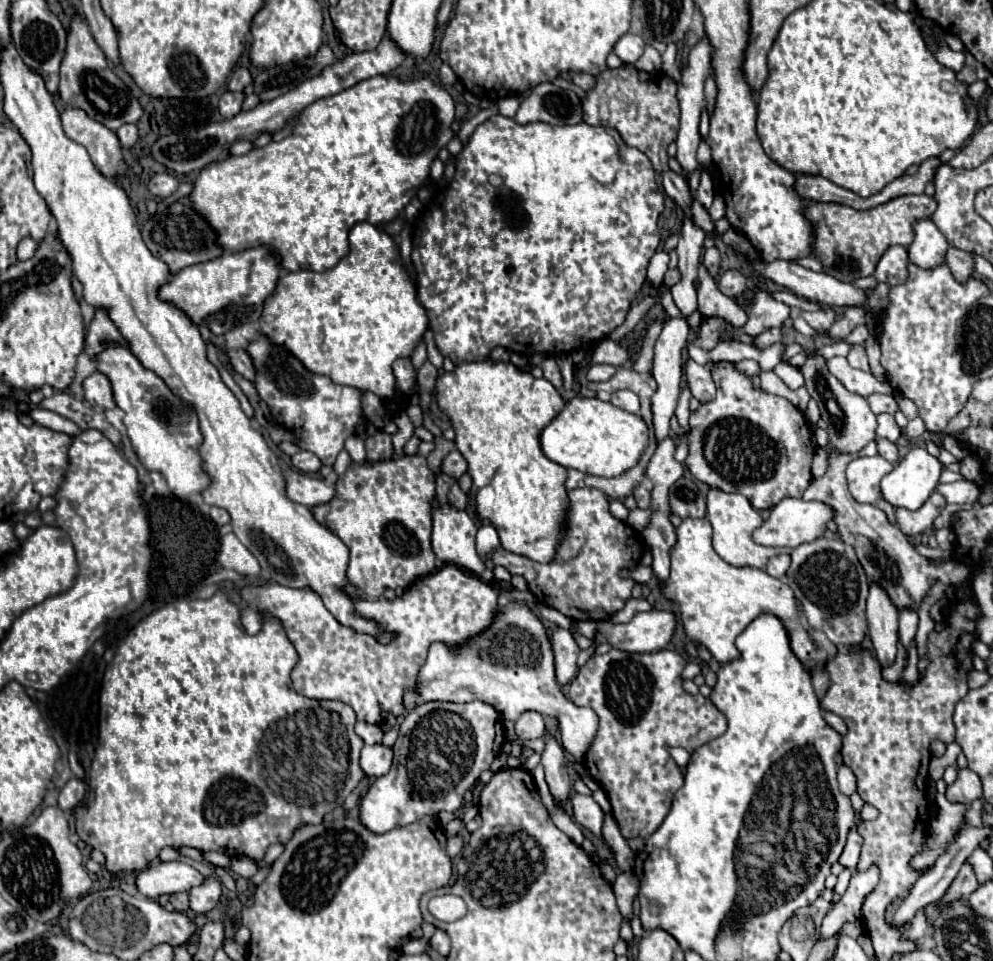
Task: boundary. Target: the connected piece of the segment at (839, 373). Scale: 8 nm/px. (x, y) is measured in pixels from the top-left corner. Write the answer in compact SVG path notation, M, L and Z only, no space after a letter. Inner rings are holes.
M832 358L826 360L828 370L832 376L836 376L850 392L860 394L862 398L868 398L870 394L892 394L892 386L888 382L878 382L870 372L856 370L848 364L846 358Z

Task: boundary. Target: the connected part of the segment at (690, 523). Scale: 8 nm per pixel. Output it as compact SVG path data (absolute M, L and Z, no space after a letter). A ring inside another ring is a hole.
M686 518L676 532L678 542L670 552L672 570L662 590L672 602L680 606L680 620L686 628L686 634L694 638L694 642L704 644L720 664L732 662L740 658L734 642L744 632L744 628L760 614L772 614L780 618L784 628L788 630L790 648L802 662L804 670L812 674L814 670L826 668L828 654L814 644L806 628L800 624L798 600L788 584L766 574L764 570L750 566L736 568L724 562L712 548L712 524L708 522L708 518Z

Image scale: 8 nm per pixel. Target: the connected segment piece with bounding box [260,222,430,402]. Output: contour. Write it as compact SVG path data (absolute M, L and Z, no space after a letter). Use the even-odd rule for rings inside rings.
M358 222L352 230L350 230L350 252L348 256L344 256L334 268L326 270L326 272L312 272L312 270L300 270L300 272L288 272L284 276L280 276L278 280L278 286L274 290L274 294L266 300L264 304L264 314L260 318L260 332L266 334L274 344L280 344L284 348L288 348L310 372L314 374L324 374L324 376L330 376L336 384L342 384L342 386L354 386L354 388L364 388L368 392L374 392L376 396L380 396L382 400L390 402L396 394L394 386L396 386L396 378L392 374L392 364L398 360L398 358L410 358L414 348L422 342L424 338L424 332L428 330L428 316L426 316L426 308L418 302L416 298L416 286L410 278L410 272L408 268L404 266L402 262L402 256L400 256L400 250L398 250L398 244L394 242L394 238L390 234L386 234L384 230L380 230L378 226L370 224L370 222Z

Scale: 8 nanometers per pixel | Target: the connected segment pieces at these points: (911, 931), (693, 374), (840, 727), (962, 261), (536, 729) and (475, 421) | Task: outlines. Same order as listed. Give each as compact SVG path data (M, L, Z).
M920 910L920 912L916 914L916 918L912 920L912 926L902 934L902 938L916 942L918 938L924 936L924 932L926 932L926 918L924 918L924 912Z
M688 360L688 364L686 364L686 382L692 390L692 396L700 404L710 402L710 398L714 398L714 394L716 394L716 386L714 386L710 370L706 366L696 364L694 360Z
M825 712L824 719L826 720L827 724L834 728L839 734L844 735L848 731L846 723L842 718L834 714L833 712Z
M948 248L946 264L958 282L968 282L974 276L974 258L970 252L964 252L958 248Z
M524 712L516 722L516 734L522 740L544 736L544 718L538 712Z
M462 362L454 372L446 372L436 382L436 398L440 410L450 416L456 430L456 448L468 460L468 474L472 476L470 498L482 522L496 528L502 548L536 562L552 562L558 546L566 534L570 500L566 492L568 470L550 458L540 448L542 430L564 410L564 400L558 390L544 378L534 378L530 372L520 372L506 362Z

